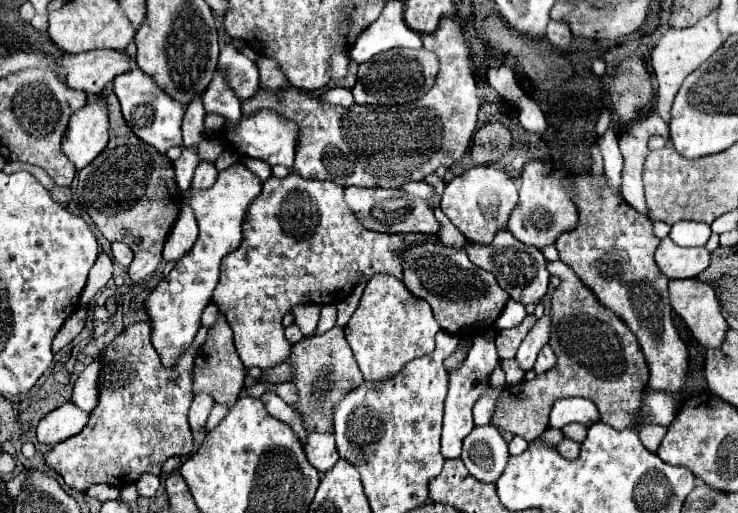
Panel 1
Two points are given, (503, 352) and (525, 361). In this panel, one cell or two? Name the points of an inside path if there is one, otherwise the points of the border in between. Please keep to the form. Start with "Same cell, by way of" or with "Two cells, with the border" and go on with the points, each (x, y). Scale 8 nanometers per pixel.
Two cells, with the border (515, 358), (522, 341), (524, 341), (524, 337), (528, 335), (530, 327), (538, 319)

